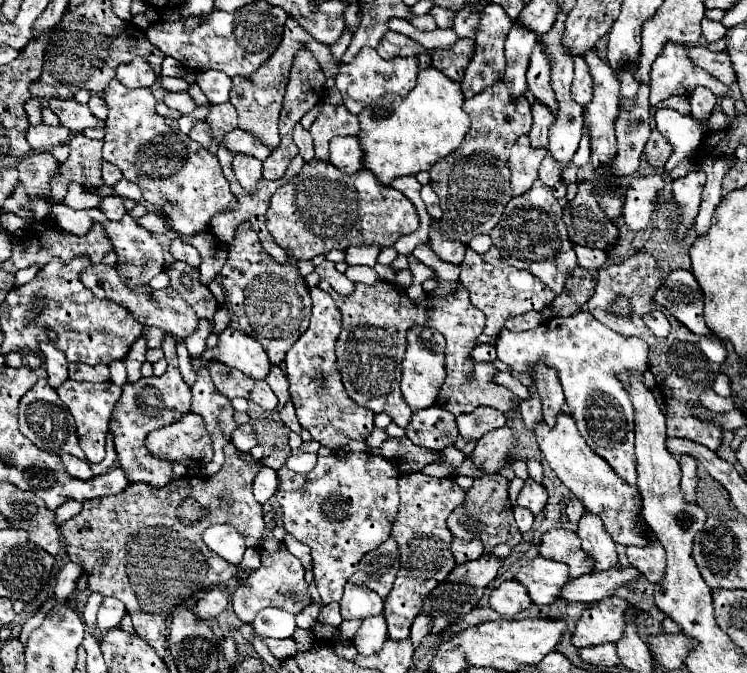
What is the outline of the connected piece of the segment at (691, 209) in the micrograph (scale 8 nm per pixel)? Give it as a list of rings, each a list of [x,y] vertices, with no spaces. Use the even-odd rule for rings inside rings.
[[[689,172],[685,178],[673,182],[673,194],[681,208],[681,224],[677,226],[677,238],[685,236],[685,232],[689,230],[697,216],[705,180],[707,180],[705,172]]]

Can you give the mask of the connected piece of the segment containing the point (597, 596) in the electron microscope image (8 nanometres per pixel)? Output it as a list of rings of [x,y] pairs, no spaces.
[[[615,566],[607,570],[595,570],[585,576],[579,576],[565,584],[561,598],[573,602],[599,602],[615,594],[623,584],[637,580],[639,572],[633,566]]]

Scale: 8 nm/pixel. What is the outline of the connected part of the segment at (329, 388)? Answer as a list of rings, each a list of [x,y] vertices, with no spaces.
[[[319,286],[311,288],[313,298],[313,314],[311,324],[305,330],[305,334],[293,344],[293,348],[285,356],[285,374],[289,378],[289,392],[291,402],[297,410],[297,418],[305,430],[311,432],[311,436],[327,448],[343,446],[351,440],[365,440],[373,426],[373,412],[353,404],[349,400],[339,370],[337,370],[337,358],[335,358],[335,342],[341,332],[341,312],[331,298],[329,292],[321,290]]]

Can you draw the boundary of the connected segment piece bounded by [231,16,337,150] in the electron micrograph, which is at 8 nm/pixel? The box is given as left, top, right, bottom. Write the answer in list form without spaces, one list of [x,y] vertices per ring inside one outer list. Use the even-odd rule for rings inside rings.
[[[289,16],[287,24],[285,24],[283,40],[281,40],[279,48],[273,52],[273,56],[265,64],[261,64],[251,76],[235,76],[233,78],[231,104],[237,108],[239,128],[245,128],[247,132],[253,132],[257,138],[261,138],[273,150],[279,144],[277,120],[279,120],[279,112],[281,112],[281,104],[283,104],[283,96],[285,96],[285,88],[287,88],[287,76],[285,74],[291,72],[295,54],[303,48],[309,50],[317,58],[325,76],[335,76],[337,74],[337,62],[331,58],[329,46],[313,40],[313,36],[309,36],[309,32],[303,26],[299,26],[299,22],[293,16]]]

